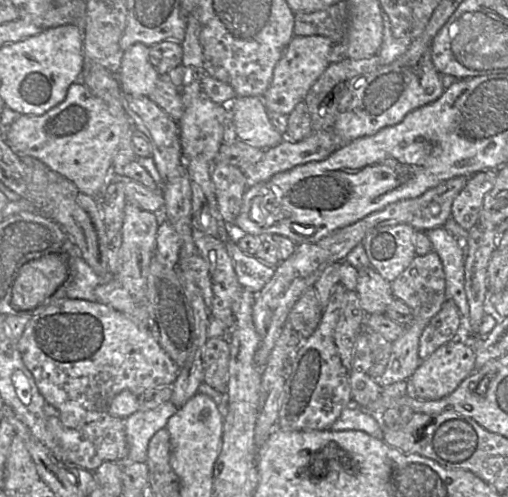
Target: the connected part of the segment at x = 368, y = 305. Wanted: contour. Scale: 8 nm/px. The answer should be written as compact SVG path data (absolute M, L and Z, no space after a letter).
M373 267L357 269L356 292L366 315L385 314L387 306L394 298L390 283Z

